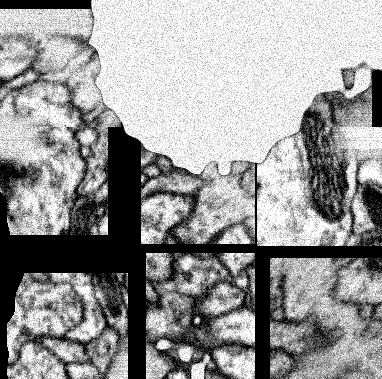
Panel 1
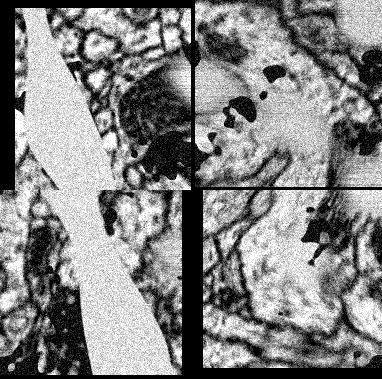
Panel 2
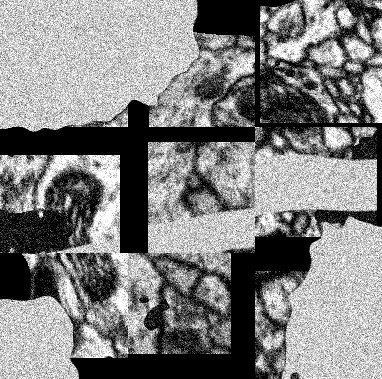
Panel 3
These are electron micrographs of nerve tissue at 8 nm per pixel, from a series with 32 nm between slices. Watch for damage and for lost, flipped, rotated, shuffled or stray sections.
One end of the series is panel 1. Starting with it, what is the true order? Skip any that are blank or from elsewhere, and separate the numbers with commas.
1, 2, 3

